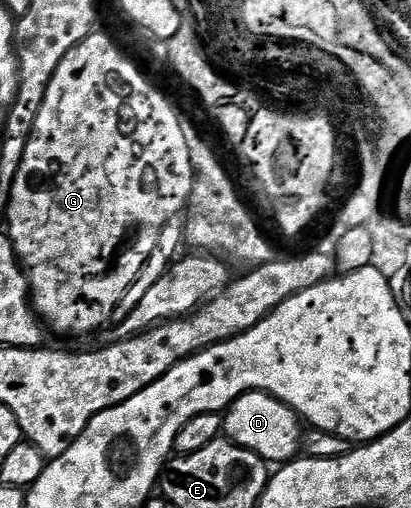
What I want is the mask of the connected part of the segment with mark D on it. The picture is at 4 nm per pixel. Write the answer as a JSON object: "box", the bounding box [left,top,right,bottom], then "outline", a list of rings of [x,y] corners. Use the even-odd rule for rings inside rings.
{"box":[223,392,303,466],"outline":[[[244,392],[244,394],[242,394],[241,397],[239,397],[229,408],[226,408],[223,413],[224,435],[228,437],[228,439],[232,440],[234,444],[238,444],[239,446],[243,446],[247,450],[251,450],[255,454],[259,454],[262,460],[268,462],[273,466],[288,464],[290,460],[298,459],[299,453],[303,448],[303,431],[301,432],[301,428],[303,429],[303,421],[301,417],[298,416],[292,408],[288,408],[279,398],[275,398],[273,395],[271,395],[270,392]]]}

